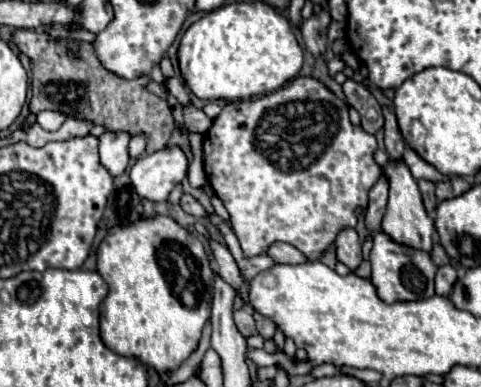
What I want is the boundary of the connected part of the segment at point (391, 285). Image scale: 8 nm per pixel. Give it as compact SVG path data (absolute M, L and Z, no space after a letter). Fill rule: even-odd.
M374 232L372 240L374 240L374 246L370 250L370 264L372 264L370 280L384 302L390 304L398 300L424 300L424 298L434 296L436 264L430 260L428 252L398 244L384 232Z

